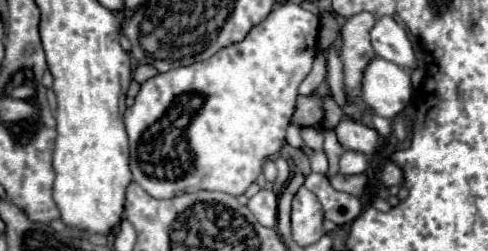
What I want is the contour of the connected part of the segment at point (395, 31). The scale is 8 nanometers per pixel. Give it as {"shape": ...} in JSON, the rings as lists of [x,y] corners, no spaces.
{"shape":[[[378,17],[374,27],[370,29],[370,43],[382,59],[388,59],[396,65],[404,65],[408,69],[416,69],[416,57],[412,51],[412,43],[406,31],[394,21],[394,17]]]}

